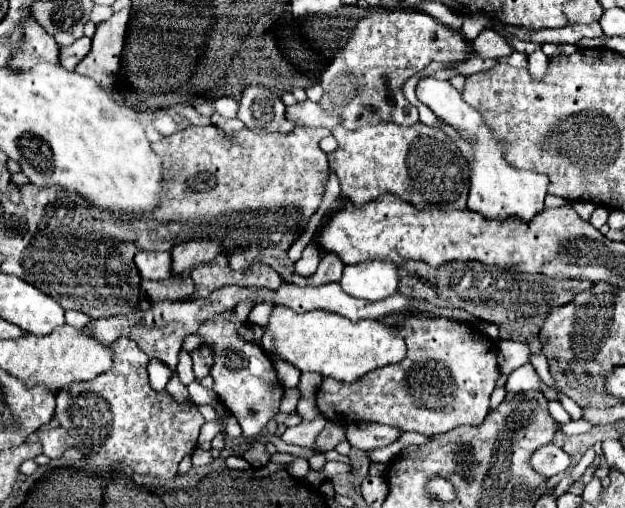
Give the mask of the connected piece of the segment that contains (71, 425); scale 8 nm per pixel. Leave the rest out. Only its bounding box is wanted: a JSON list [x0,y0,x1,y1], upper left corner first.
[55,339,205,487]

